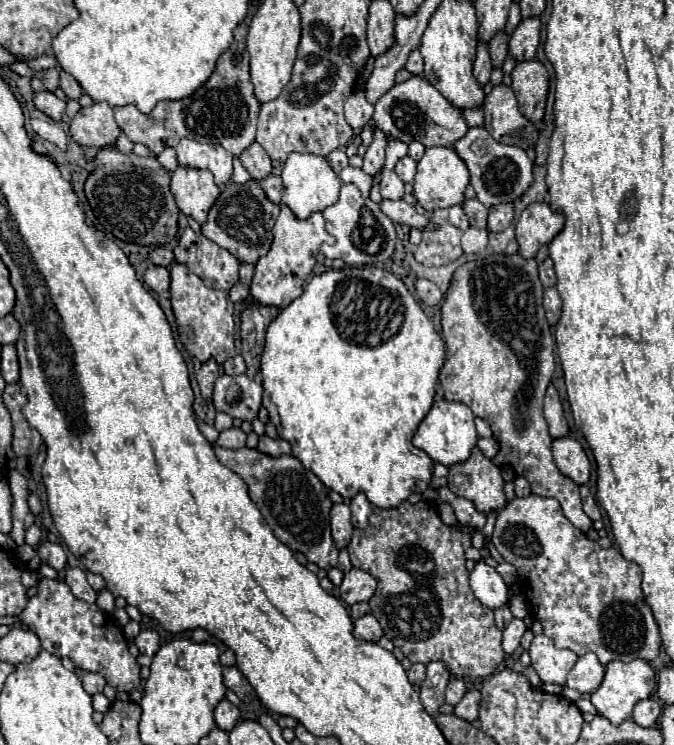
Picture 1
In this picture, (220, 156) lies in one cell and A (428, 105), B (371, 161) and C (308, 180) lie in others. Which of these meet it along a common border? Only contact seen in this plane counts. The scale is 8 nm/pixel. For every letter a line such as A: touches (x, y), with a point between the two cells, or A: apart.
A: apart
B: apart
C: apart

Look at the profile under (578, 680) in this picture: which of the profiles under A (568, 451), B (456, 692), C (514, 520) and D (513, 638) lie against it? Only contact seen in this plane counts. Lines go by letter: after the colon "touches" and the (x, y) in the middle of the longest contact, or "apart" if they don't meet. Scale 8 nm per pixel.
A: apart
B: apart
C: touches (595, 655)
D: apart

